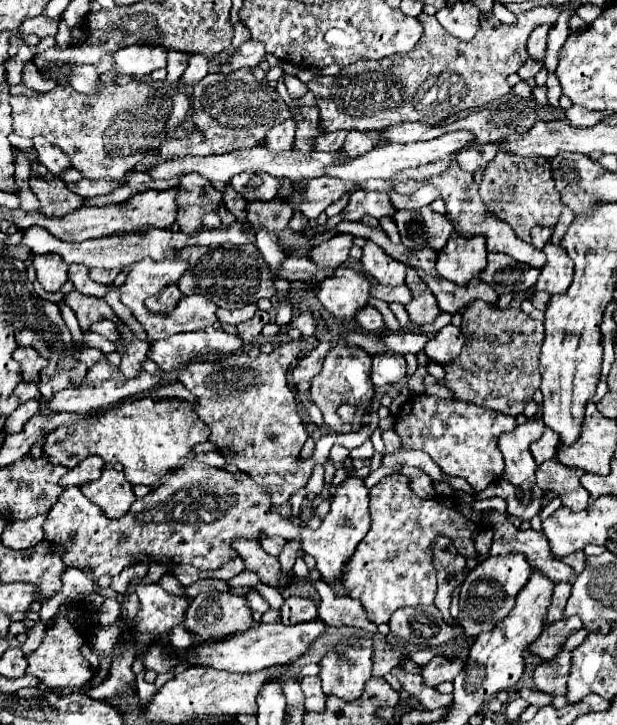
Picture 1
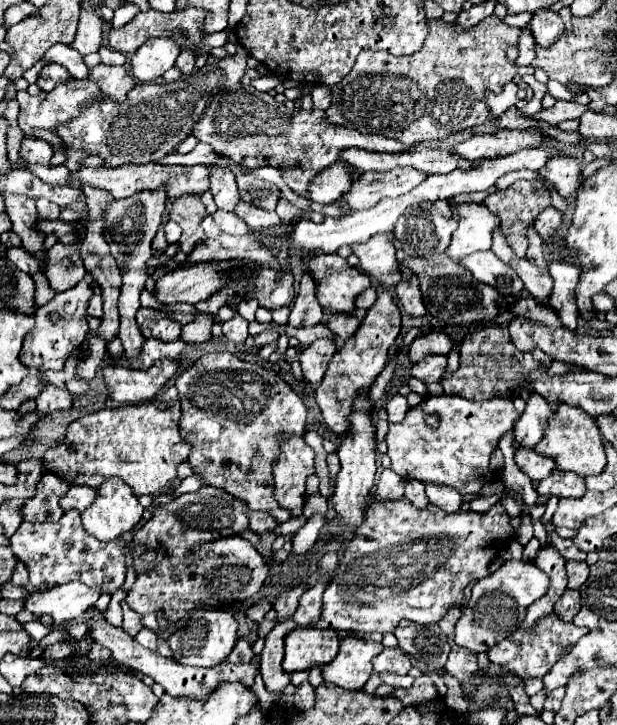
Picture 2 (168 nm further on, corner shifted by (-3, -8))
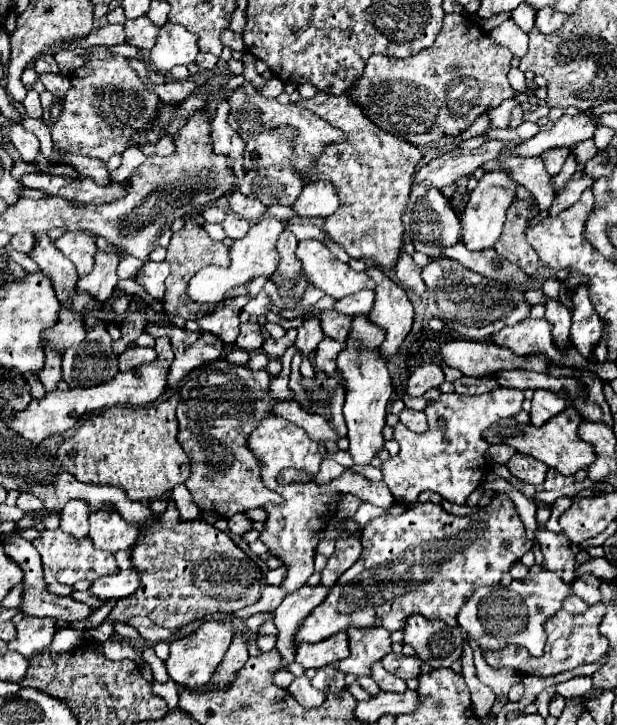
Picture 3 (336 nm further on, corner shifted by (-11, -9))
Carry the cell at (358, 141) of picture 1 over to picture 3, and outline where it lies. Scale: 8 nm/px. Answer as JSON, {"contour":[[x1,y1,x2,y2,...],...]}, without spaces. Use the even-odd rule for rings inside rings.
{"contour":[[316,180,314,184,304,186,300,198,294,202,294,210,300,216,322,216,326,218,340,206,338,188,328,180]]}

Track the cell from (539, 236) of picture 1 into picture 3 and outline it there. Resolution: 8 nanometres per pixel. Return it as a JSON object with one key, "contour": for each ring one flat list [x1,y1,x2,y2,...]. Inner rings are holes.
{"contour":[[576,172,576,174,570,178,570,182,566,184,566,188,554,198,554,204,550,206,548,214,550,214,550,216,556,216,556,214,560,214,562,210,570,208,570,206,580,198,580,194,584,192,584,188,590,188,590,186,592,186,592,182,594,182,594,180,590,180,584,172]]}

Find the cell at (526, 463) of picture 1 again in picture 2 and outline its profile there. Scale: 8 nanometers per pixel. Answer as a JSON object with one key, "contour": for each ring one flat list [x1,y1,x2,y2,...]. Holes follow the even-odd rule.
{"contour":[[532,393,526,401,526,409,520,415,520,419,514,425,516,431,516,443,520,447,534,449,534,445,542,439,546,429,546,419,554,413,552,405,538,393]]}

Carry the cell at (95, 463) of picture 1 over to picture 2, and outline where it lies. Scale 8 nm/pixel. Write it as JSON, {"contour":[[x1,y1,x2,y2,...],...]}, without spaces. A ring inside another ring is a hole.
{"contour":[[72,485,72,487,68,489,68,493,60,499,60,507,62,507,64,511,76,509,76,511,82,513,84,509,88,509,88,505,92,505,94,497,96,497,96,491,94,491,94,489,90,489,90,487,80,487,80,485]]}

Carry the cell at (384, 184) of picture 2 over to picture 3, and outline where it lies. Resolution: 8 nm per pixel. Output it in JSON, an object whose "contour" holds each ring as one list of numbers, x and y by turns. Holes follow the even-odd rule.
{"contour":[[490,140,476,150,454,148,454,150,446,152,444,156,438,156,438,158,430,160,428,164,420,166,414,174,414,182,428,182,434,188,444,188,448,184,454,184,458,178,472,174,476,168,480,168,488,160,498,158,498,154,504,146,514,146,514,144,516,142]]}

